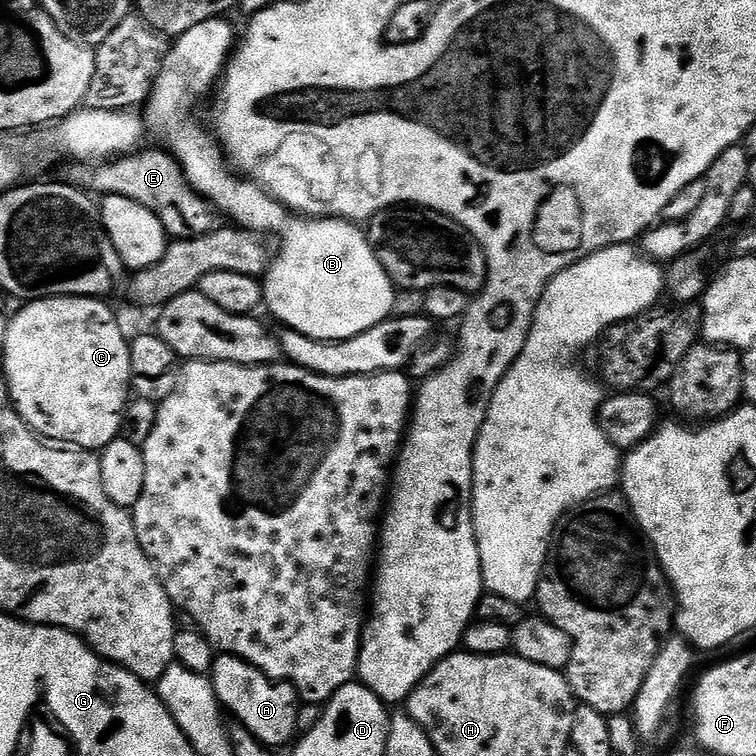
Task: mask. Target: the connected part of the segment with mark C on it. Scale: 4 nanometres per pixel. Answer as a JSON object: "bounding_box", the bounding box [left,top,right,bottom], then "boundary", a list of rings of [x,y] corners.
{"bounding_box":[2,296,130,450],"boundary":[[[48,296],[45,300],[29,300],[23,305],[24,308],[15,317],[8,321],[8,333],[6,334],[6,350],[2,353],[4,368],[2,375],[8,383],[8,399],[11,407],[28,423],[29,428],[37,436],[48,442],[55,442],[60,446],[71,446],[85,450],[103,450],[110,441],[120,436],[120,423],[124,417],[124,408],[130,399],[130,343],[129,337],[124,337],[116,316],[107,308],[103,299],[94,296]]]}

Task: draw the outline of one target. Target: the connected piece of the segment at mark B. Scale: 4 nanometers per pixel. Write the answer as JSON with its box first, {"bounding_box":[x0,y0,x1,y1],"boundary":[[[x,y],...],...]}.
{"bounding_box":[142,18,397,340],"boundary":[[[224,18],[207,20],[194,26],[194,30],[186,30],[186,34],[175,37],[174,43],[169,47],[166,58],[162,62],[162,70],[154,82],[152,92],[146,97],[146,107],[143,109],[145,112],[142,112],[143,119],[151,135],[153,132],[154,135],[168,140],[167,147],[180,163],[180,169],[184,171],[184,178],[188,181],[188,185],[204,197],[221,217],[229,216],[232,219],[229,221],[233,225],[245,228],[248,232],[257,232],[261,237],[276,236],[277,242],[280,243],[280,253],[277,256],[275,253],[271,257],[268,271],[262,277],[262,283],[264,304],[281,320],[281,325],[284,328],[293,328],[295,332],[301,332],[315,340],[354,338],[370,330],[370,326],[378,326],[378,322],[392,316],[392,307],[397,293],[392,279],[388,277],[386,270],[378,262],[374,250],[368,245],[367,235],[361,229],[359,232],[356,229],[359,227],[350,220],[309,218],[290,212],[259,184],[233,174],[223,147],[213,137],[212,141],[196,125],[196,120],[192,117],[192,107],[215,84],[217,87],[234,51],[232,28],[226,21],[227,19]]]}

